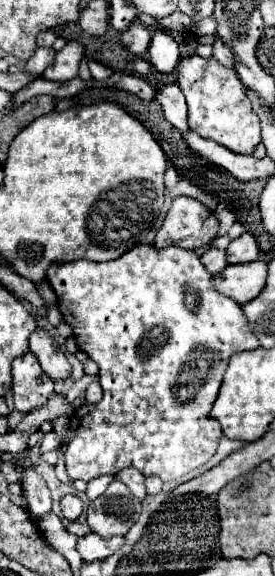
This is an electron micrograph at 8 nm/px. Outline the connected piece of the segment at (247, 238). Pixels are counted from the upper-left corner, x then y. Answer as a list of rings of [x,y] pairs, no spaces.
[[[245,232],[239,238],[231,240],[231,244],[227,248],[229,264],[247,264],[247,262],[255,262],[257,258],[259,258],[259,246],[257,246],[257,240],[253,238],[253,234]]]

